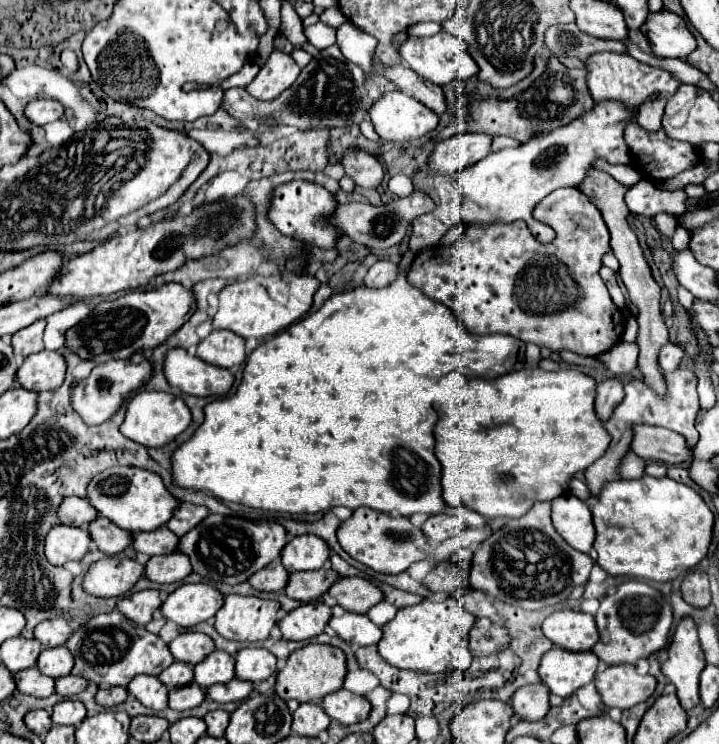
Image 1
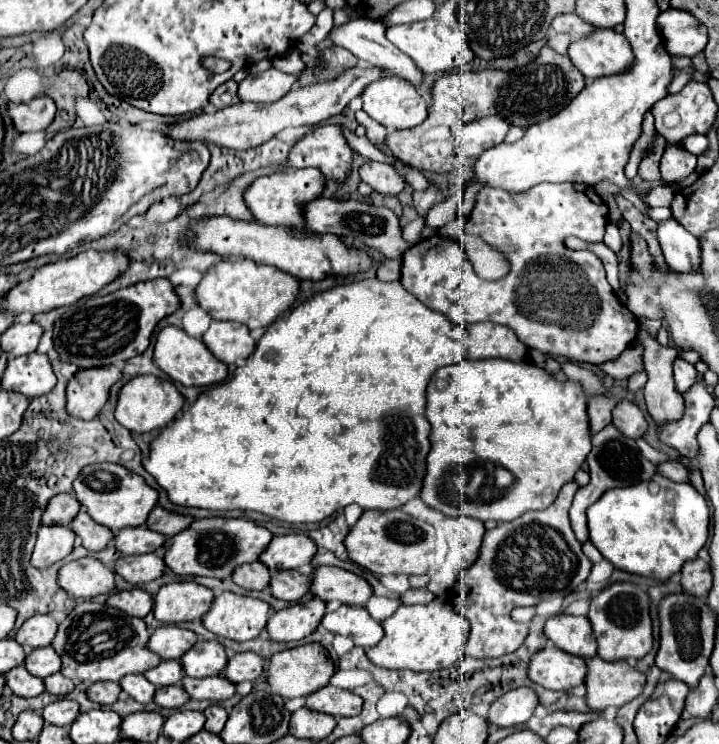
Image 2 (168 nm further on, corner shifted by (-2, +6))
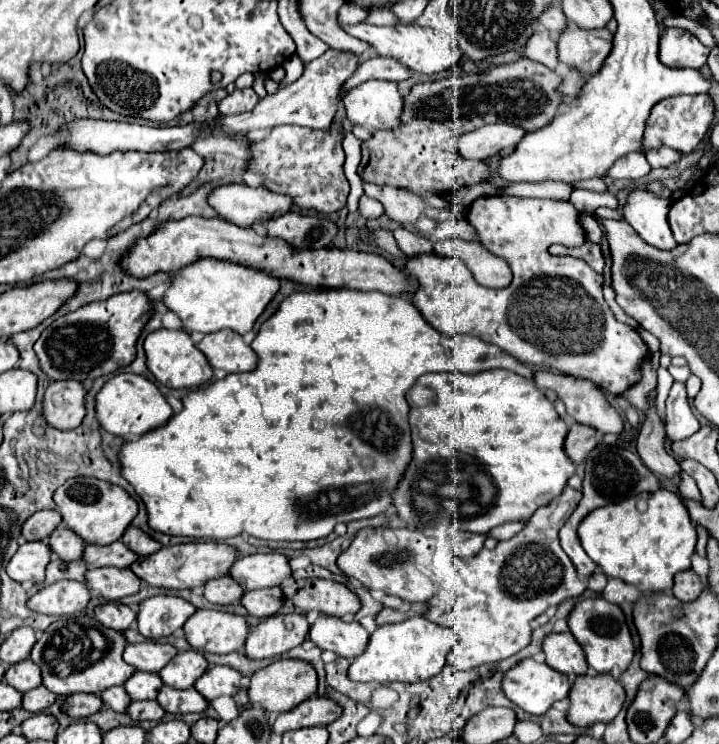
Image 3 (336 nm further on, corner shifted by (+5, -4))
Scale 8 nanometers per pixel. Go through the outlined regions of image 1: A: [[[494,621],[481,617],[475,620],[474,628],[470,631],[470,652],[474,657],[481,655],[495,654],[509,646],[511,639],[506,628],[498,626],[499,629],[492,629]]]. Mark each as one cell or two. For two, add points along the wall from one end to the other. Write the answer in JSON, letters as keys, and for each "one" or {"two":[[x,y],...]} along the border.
{"A":"one"}

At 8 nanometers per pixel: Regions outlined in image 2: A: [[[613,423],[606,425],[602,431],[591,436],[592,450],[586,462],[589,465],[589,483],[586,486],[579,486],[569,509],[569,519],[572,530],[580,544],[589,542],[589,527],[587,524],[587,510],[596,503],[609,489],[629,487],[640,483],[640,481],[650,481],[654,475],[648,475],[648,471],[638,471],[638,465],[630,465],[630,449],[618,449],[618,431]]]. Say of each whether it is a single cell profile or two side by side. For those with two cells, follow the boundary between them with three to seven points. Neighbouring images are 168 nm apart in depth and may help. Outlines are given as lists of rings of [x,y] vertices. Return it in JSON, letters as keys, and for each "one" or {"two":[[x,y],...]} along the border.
{"A":"one"}

